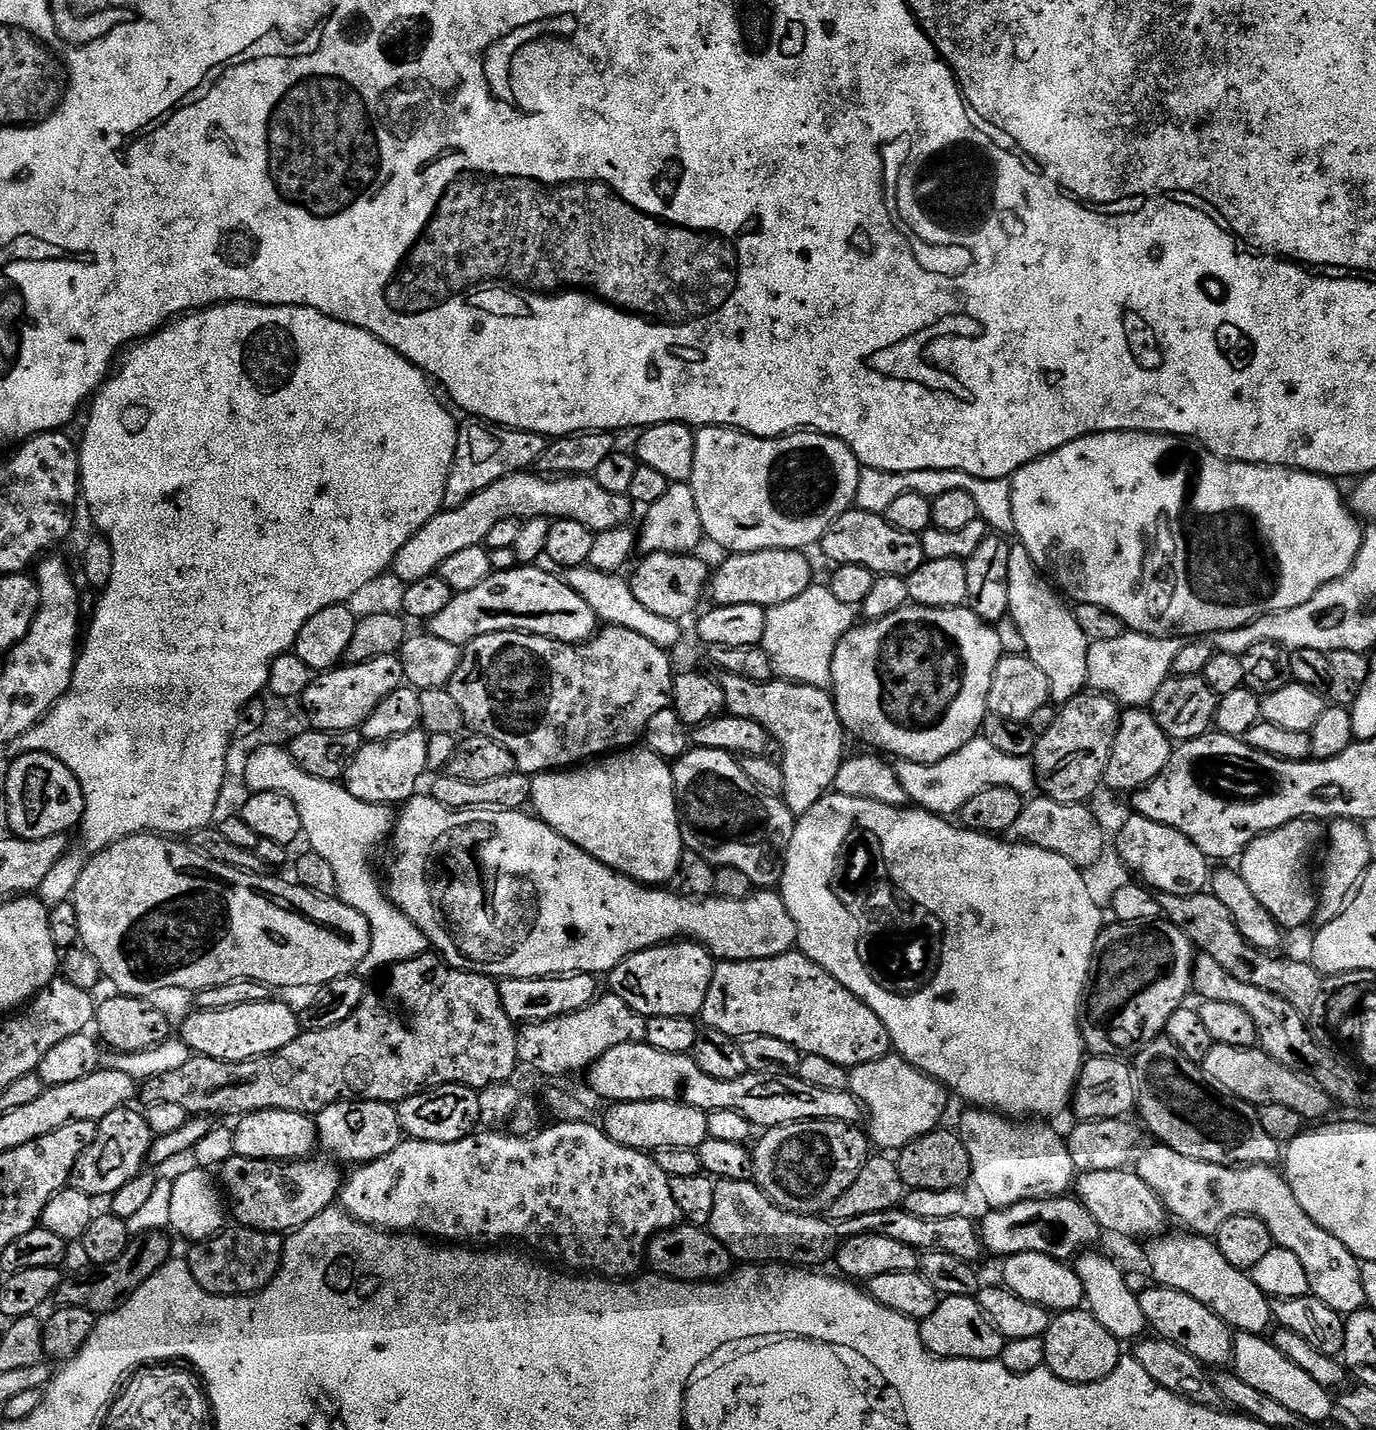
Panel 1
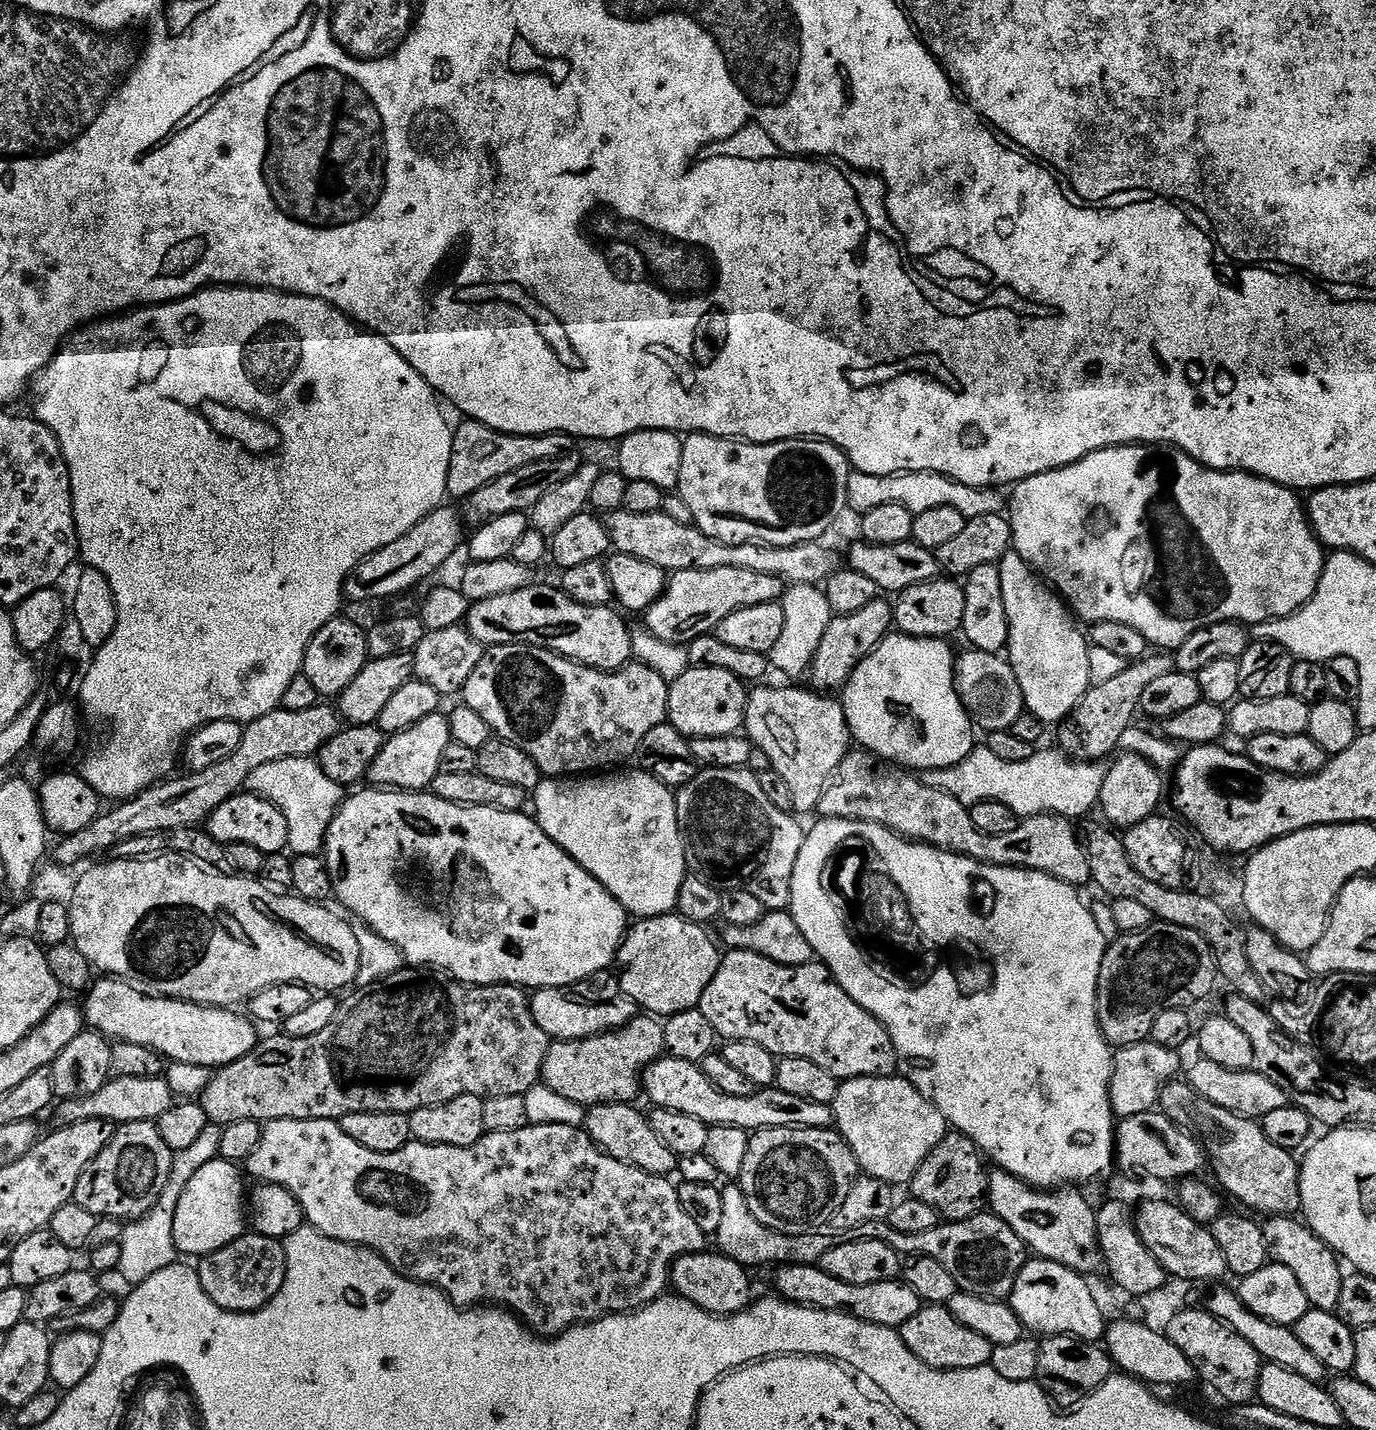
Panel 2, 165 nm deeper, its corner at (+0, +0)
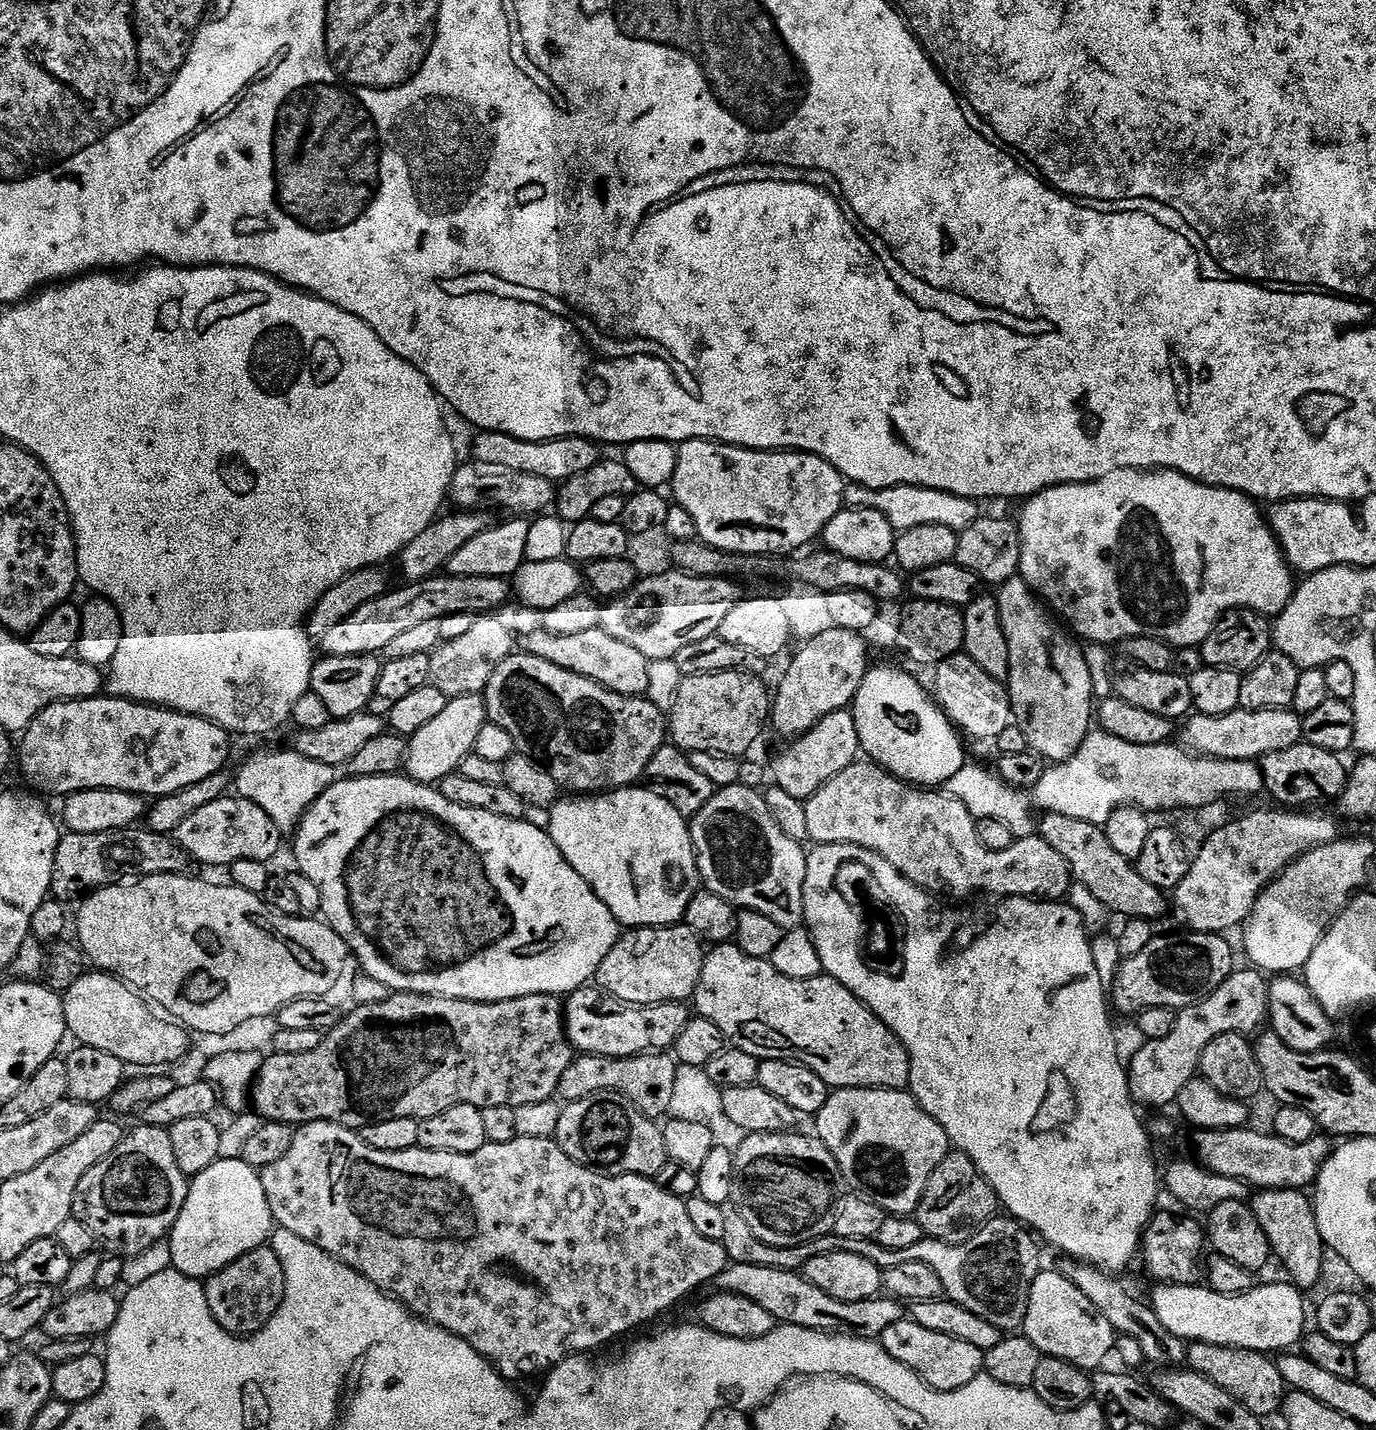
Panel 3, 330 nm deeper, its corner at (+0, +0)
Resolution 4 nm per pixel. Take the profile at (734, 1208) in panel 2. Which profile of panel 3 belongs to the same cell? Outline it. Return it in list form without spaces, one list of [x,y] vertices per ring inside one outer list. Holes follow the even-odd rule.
[[[735,1203],[723,1205],[722,1214],[726,1217],[722,1243],[731,1263],[770,1266],[795,1272],[803,1269],[804,1264],[818,1254],[843,1252],[868,1258],[870,1262],[874,1262],[874,1266],[882,1270],[890,1266],[902,1266],[905,1262],[926,1262],[926,1266],[930,1266],[930,1270],[934,1270],[934,1274],[942,1278],[947,1299],[970,1310],[970,1314],[978,1314],[978,1318],[986,1318],[986,1322],[994,1322],[994,1326],[998,1326],[1004,1334],[1012,1334],[1023,1329],[1030,1286],[1034,1286],[1034,1278],[1042,1271],[1040,1252],[1036,1249],[1037,1241],[1033,1233],[1011,1218],[989,1220],[973,1232],[970,1239],[961,1244],[947,1244],[941,1240],[926,1238],[906,1250],[886,1250],[886,1246],[882,1246],[876,1239],[855,1240],[835,1234],[820,1236],[817,1240],[793,1248],[775,1248],[762,1242],[752,1233],[746,1218],[742,1218]]]

